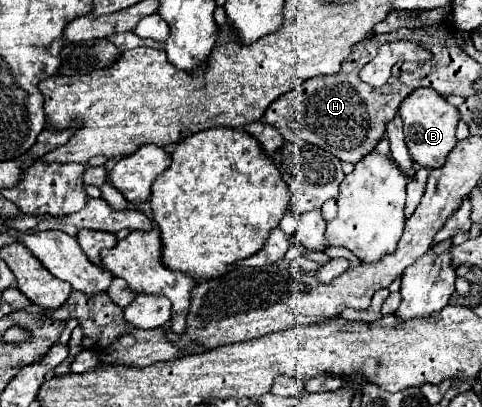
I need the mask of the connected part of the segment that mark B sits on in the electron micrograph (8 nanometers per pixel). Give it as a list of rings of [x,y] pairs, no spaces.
[[[418,88],[406,96],[406,100],[398,108],[398,116],[404,122],[404,136],[406,146],[416,164],[424,168],[438,168],[446,162],[446,156],[456,146],[456,124],[460,120],[458,108],[450,106],[436,90],[432,88]]]

